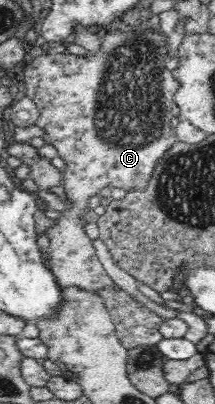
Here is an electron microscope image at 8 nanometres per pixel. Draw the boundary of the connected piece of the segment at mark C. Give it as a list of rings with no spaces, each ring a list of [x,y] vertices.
[[[115,29],[113,31],[107,31],[107,34],[103,36],[99,48],[97,50],[87,50],[86,55],[75,55],[71,53],[43,53],[36,58],[32,59],[23,69],[23,79],[26,85],[26,95],[28,95],[39,108],[39,119],[35,123],[36,127],[41,128],[45,134],[43,134],[43,140],[45,146],[49,145],[57,151],[57,157],[61,158],[65,162],[65,166],[61,170],[62,172],[62,186],[65,190],[65,195],[69,201],[69,207],[61,211],[61,215],[55,219],[55,223],[45,231],[47,237],[49,237],[49,250],[51,251],[51,263],[49,263],[49,268],[51,268],[52,274],[56,277],[56,282],[58,286],[63,289],[66,287],[71,287],[74,285],[79,289],[89,289],[91,292],[98,292],[101,290],[119,290],[117,285],[111,280],[109,276],[105,273],[103,265],[99,262],[99,259],[95,253],[94,242],[87,238],[86,235],[86,223],[83,220],[85,217],[85,212],[89,208],[89,200],[94,196],[98,196],[101,190],[105,188],[119,188],[125,190],[127,193],[129,191],[145,191],[147,185],[153,177],[155,166],[159,163],[159,159],[162,159],[167,151],[171,150],[171,147],[175,146],[176,135],[173,134],[174,125],[172,125],[173,119],[173,107],[176,106],[176,101],[174,100],[175,92],[180,88],[180,81],[175,79],[174,71],[169,70],[165,63],[171,59],[169,56],[169,44],[167,42],[167,37],[163,32],[155,32],[154,30],[146,29],[142,31],[135,31],[133,29],[128,31],[123,31],[121,29]]]

